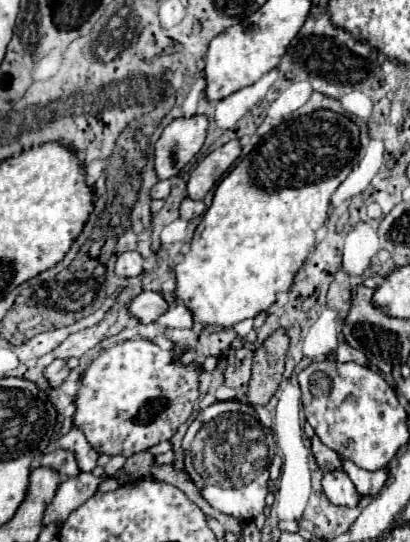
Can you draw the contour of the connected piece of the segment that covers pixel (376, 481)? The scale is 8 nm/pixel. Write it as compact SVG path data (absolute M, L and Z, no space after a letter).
M342 460L342 470L348 474L348 478L354 482L358 494L362 496L372 496L372 494L378 494L380 488L384 486L386 482L386 474L388 470L374 470L374 472L368 472L364 468L358 468L352 460Z

